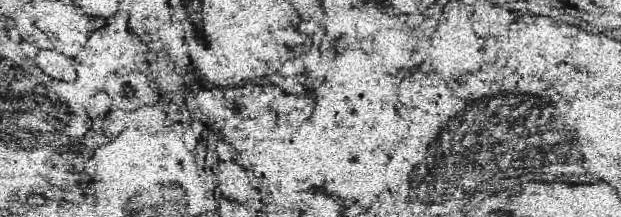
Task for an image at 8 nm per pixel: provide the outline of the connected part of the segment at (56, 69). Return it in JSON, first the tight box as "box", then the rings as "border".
{"box":[34,50,76,82],"border":[[[50,50],[50,52],[38,52],[38,56],[34,58],[34,64],[48,74],[52,80],[60,80],[60,82],[74,82],[76,80],[76,72],[70,64],[68,58],[64,58],[60,52]]]}

